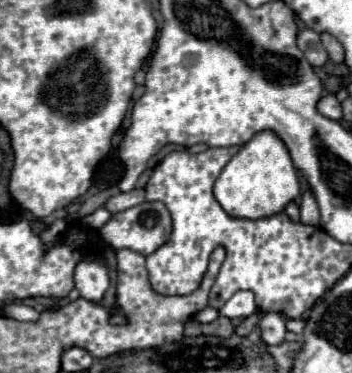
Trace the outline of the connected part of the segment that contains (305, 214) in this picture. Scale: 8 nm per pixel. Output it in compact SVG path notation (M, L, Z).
M307 191L303 195L303 201L301 201L301 221L307 223L307 225L317 225L319 223L319 207L317 207L311 191Z

